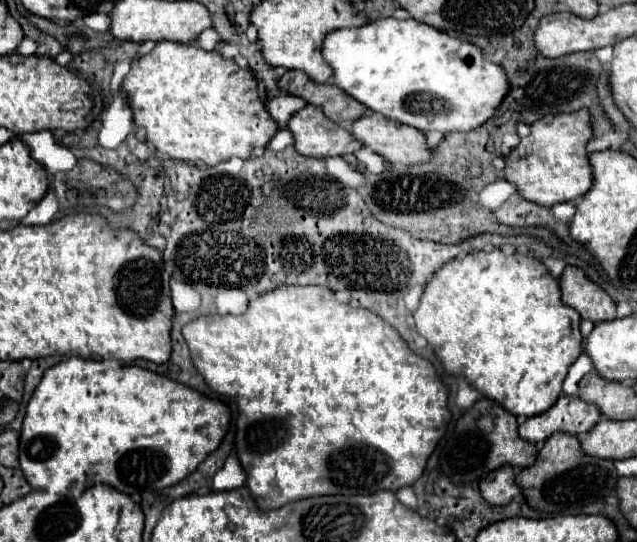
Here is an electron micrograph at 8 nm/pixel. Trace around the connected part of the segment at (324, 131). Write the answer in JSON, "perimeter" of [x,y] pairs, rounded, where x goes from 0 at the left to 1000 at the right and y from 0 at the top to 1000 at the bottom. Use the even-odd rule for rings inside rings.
{"perimeter":[[[480,192],[455,218],[452,240],[462,251],[465,280],[487,292],[543,288],[568,273],[549,244],[537,240],[527,225],[512,221],[505,203],[490,192]]]}

